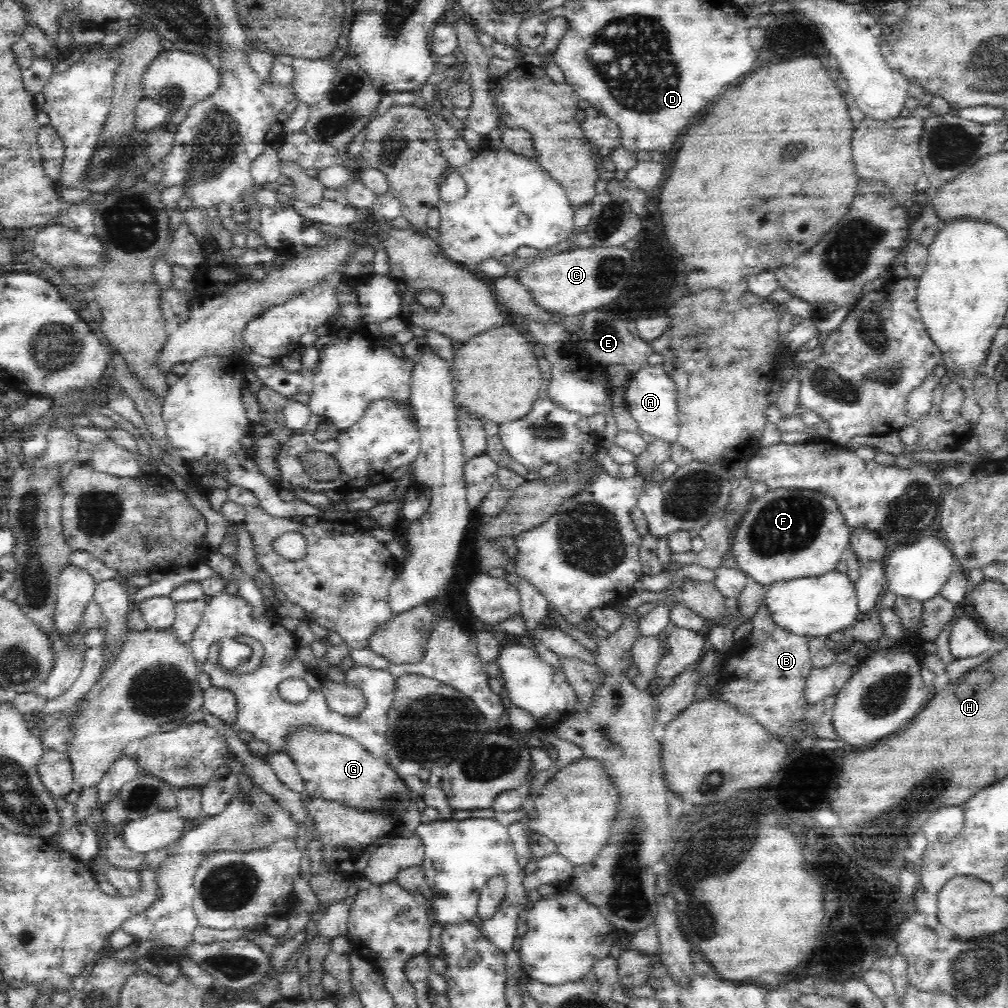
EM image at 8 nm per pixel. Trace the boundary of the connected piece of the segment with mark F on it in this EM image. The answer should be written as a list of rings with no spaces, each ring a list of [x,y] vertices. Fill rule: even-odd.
[[[809,488],[770,489],[754,497],[748,513],[732,532],[731,547],[738,568],[766,587],[833,572],[848,548],[862,561],[886,557],[883,538],[869,528],[850,529],[834,498]]]

